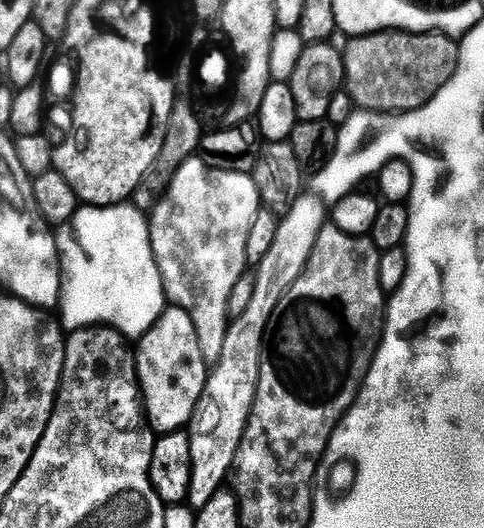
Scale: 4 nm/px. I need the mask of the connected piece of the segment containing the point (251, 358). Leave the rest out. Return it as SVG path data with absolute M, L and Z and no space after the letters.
M303 193L297 197L290 211L279 220L277 236L274 237L270 251L255 268L254 298L242 314L231 320L224 340L223 335L219 340L220 360L209 370L204 392L194 409L192 422L186 428L192 462L186 503L192 509L204 507L210 497L222 490L229 478L238 445L244 440L244 430L248 428L248 418L252 416L268 322L278 301L282 301L290 285L294 285L294 281L298 281L306 269L310 253L314 253L314 241L318 241L318 233L326 226L329 215L329 208L319 194Z

